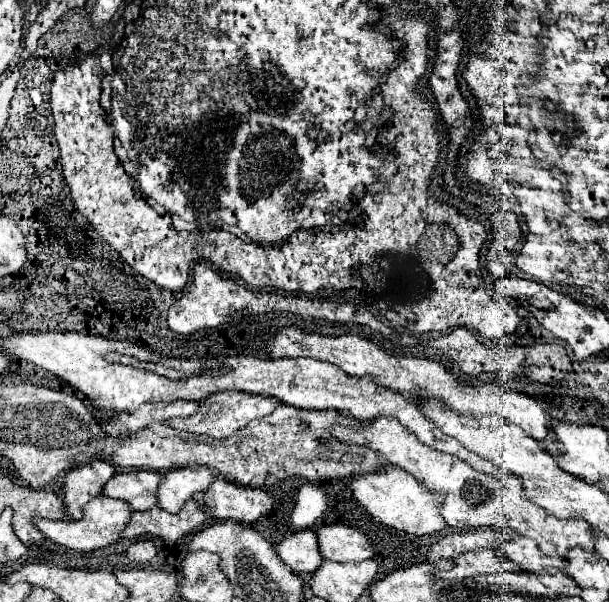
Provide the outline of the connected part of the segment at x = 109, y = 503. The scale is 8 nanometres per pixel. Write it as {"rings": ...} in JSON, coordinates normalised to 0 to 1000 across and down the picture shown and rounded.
{"rings":[[[161,822],[138,839],[135,862],[128,862],[128,865],[115,865],[115,862],[82,865],[82,862],[69,862],[69,859],[53,859],[53,869],[85,902],[105,905],[118,915],[154,915],[154,912],[174,909],[181,902],[190,902],[197,895],[197,882],[207,875],[207,865],[213,865],[213,855],[217,855],[217,846],[204,832],[187,832],[171,822]]]}

